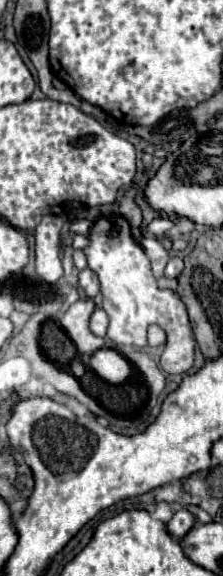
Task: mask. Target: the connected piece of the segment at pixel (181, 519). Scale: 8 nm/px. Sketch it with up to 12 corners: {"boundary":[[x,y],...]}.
{"boundary":[[181,509],[167,523],[175,539],[183,539],[195,525],[195,515]]}

